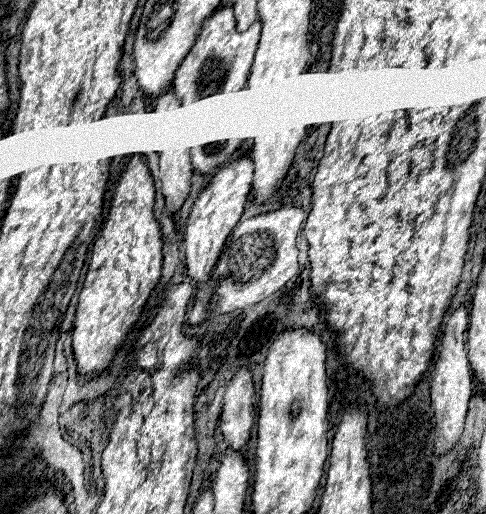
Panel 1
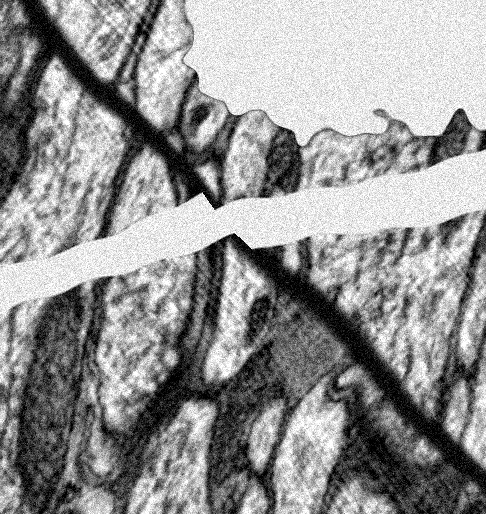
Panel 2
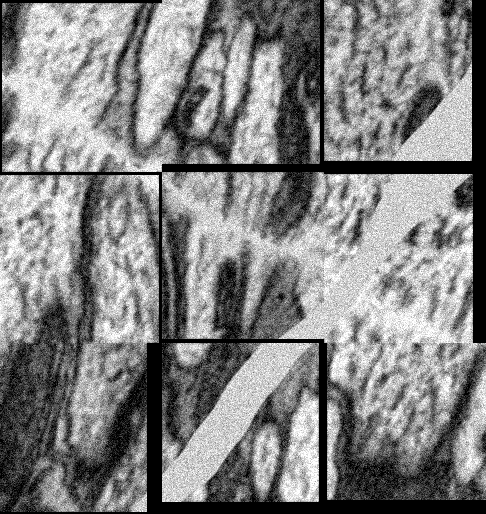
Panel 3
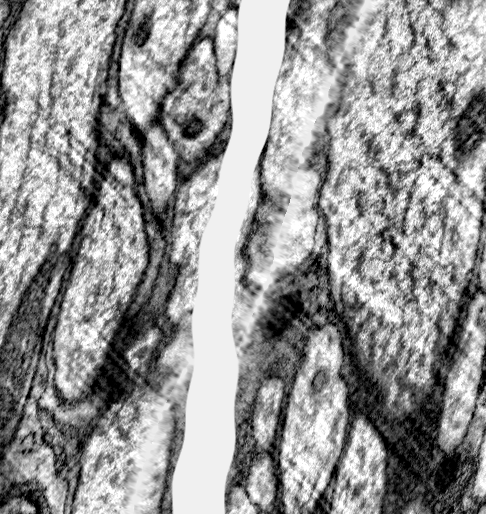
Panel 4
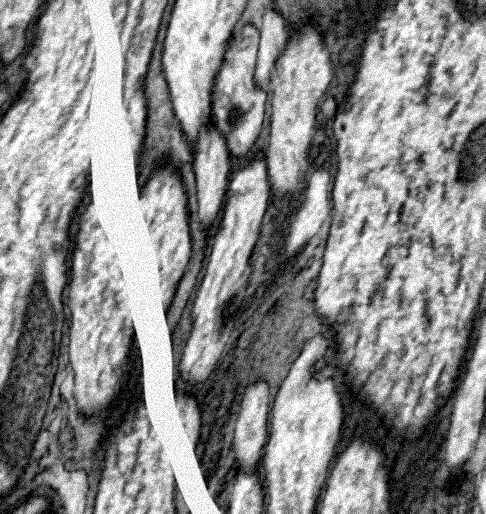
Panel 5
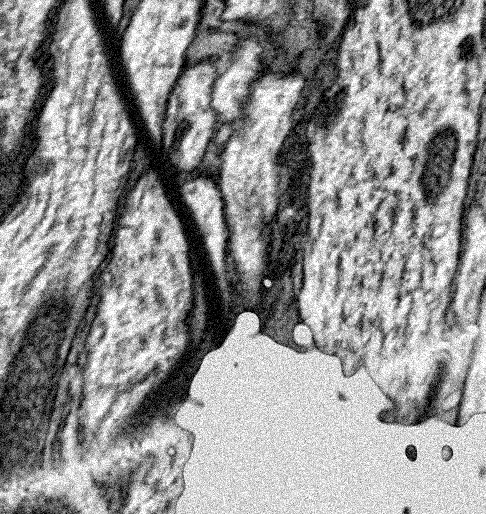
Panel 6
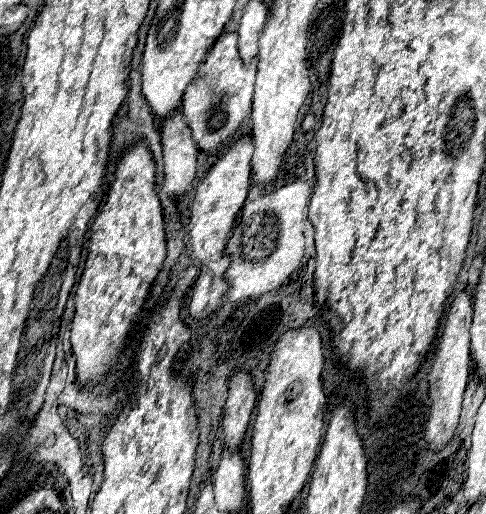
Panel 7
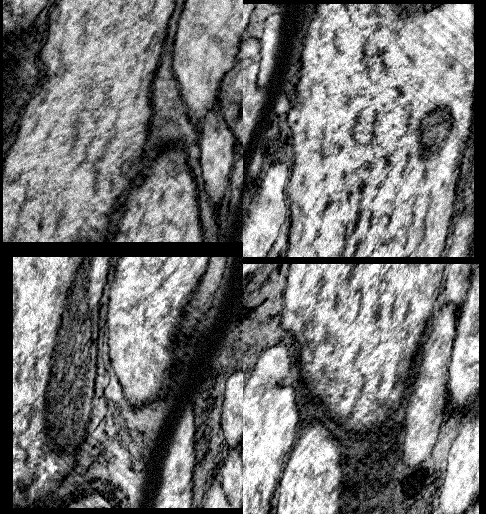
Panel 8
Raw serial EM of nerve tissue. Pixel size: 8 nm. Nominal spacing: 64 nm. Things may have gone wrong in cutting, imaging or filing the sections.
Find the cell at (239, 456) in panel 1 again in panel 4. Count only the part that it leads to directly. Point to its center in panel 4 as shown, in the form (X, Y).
(262, 482)

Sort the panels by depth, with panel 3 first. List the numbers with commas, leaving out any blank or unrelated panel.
3, 6, 2, 5, 8, 4, 7, 1

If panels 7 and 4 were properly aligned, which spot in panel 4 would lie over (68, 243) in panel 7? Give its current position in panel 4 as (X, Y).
(54, 250)

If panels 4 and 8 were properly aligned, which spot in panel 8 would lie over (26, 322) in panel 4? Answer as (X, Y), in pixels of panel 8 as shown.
(74, 317)

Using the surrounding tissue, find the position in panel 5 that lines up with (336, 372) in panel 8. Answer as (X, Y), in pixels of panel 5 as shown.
(382, 355)

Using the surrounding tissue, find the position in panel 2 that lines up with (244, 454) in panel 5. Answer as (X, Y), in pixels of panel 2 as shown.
(254, 454)

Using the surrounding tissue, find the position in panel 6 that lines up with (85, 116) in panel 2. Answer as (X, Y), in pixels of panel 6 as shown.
(80, 150)

